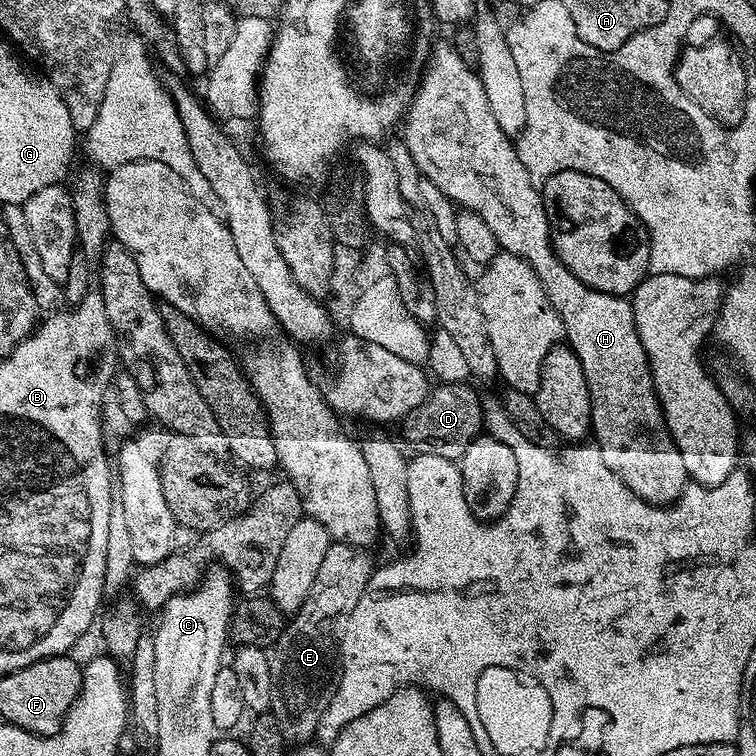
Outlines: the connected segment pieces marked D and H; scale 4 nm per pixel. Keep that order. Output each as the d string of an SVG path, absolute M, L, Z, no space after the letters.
M471 383L440 384L433 387L428 397L402 419L404 440L416 447L415 451L429 456L441 456L459 462L466 454L466 446L481 435L484 424L484 408L480 396L471 388Z
M437 43L433 47L428 66L420 77L416 96L402 124L404 145L410 150L410 158L414 158L423 179L434 182L434 186L438 186L438 190L442 190L453 205L477 212L486 226L490 226L501 249L520 256L536 271L554 310L558 310L564 323L563 339L568 339L565 340L567 347L572 349L580 363L580 375L592 407L590 436L600 451L602 462L606 462L606 466L610 466L610 470L614 470L614 474L618 474L618 478L622 478L622 482L626 482L638 498L651 504L671 506L679 501L690 477L686 465L682 463L682 454L664 421L646 350L638 338L632 305L623 296L588 288L574 278L574 274L570 274L567 266L557 258L552 237L548 234L541 189L532 181L530 174L526 174L526 166L522 166L513 141L498 126L494 114L490 114L490 98L486 98L479 71L469 61L468 64L448 44Z

